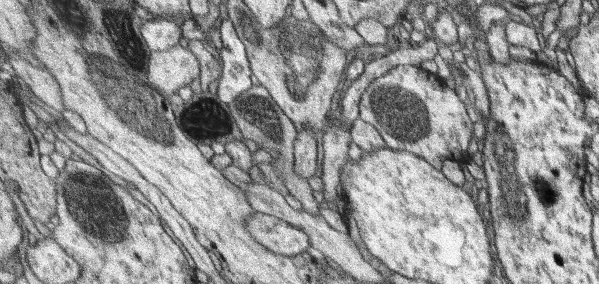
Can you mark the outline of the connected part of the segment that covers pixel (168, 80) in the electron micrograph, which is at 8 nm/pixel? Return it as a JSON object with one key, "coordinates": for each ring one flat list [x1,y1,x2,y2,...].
{"coordinates":[[175,45,166,51,152,51,151,66,149,72,150,82,163,90,165,95,178,94,179,90,185,86,193,84,197,78,202,77,202,62,190,46]]}

